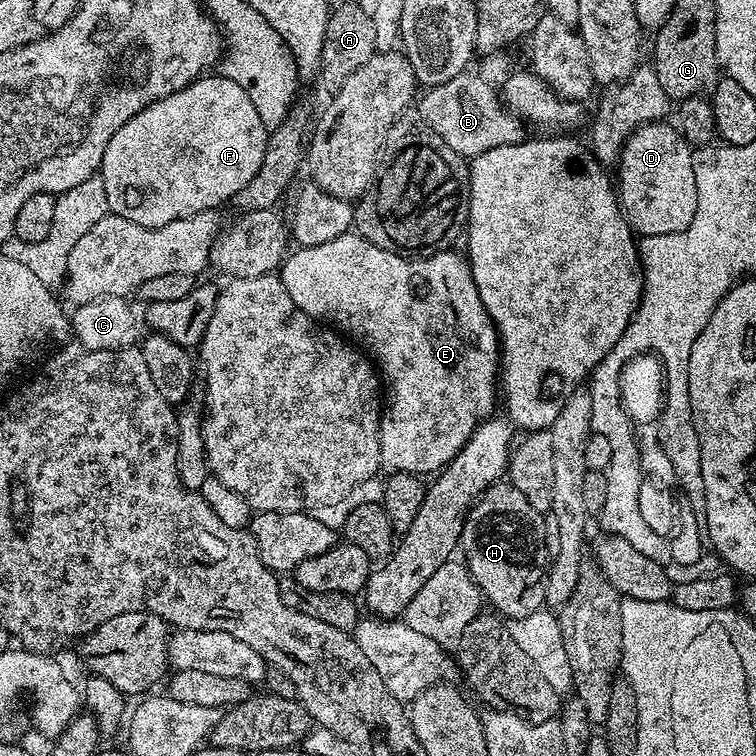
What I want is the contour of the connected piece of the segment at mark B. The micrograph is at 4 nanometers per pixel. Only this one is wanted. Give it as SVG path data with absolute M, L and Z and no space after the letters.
M465 70L450 78L450 82L433 84L425 92L428 93L418 100L419 119L459 156L471 158L494 150L494 146L510 146L525 139L525 125L519 116L508 111L501 93L497 89L495 92L482 77L471 76L471 71Z

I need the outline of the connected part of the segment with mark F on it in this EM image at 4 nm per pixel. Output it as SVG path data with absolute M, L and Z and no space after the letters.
M219 74L201 75L200 79L195 80L190 86L186 86L166 98L158 98L158 102L146 106L146 110L134 114L134 118L130 118L130 122L126 122L126 126L122 126L122 130L118 130L118 134L114 134L114 138L110 138L110 142L106 142L106 154L102 154L98 174L102 178L102 182L106 182L106 202L109 213L122 218L130 218L130 222L138 222L138 226L161 228L170 222L188 220L194 214L219 209L221 207L219 204L224 204L227 200L229 203L238 194L238 190L242 190L242 186L246 186L246 182L250 182L250 178L254 178L254 174L258 174L258 166L262 166L262 158L266 158L269 131L262 122L258 110L254 110L254 102L250 102L250 94L246 94L246 90L242 90L242 86L238 86L238 82Z

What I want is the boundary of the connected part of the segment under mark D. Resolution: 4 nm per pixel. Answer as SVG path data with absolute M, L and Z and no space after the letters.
M675 123L644 124L628 135L620 151L618 195L620 209L633 233L665 236L686 230L698 210L698 182L694 182L694 148Z

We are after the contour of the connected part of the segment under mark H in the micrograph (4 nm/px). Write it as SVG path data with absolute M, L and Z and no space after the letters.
M511 482L491 484L468 509L468 517L464 519L464 529L459 543L462 552L464 548L462 560L476 587L479 588L481 597L487 603L489 600L501 617L521 620L545 607L544 584L548 580L550 567L550 557L546 554L544 541L547 529L545 513L534 510L534 506L526 502L526 494L522 494Z

